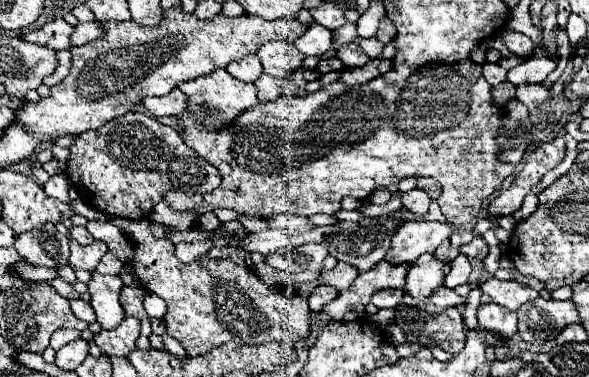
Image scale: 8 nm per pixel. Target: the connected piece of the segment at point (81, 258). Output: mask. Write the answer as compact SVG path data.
M62 223L57 224L56 228L70 240L70 265L78 269L93 272L96 266L98 266L100 258L108 252L106 244L96 240L96 242L92 242L92 244L88 244L88 246L82 246L82 244L78 244L78 242L71 237L69 230Z

